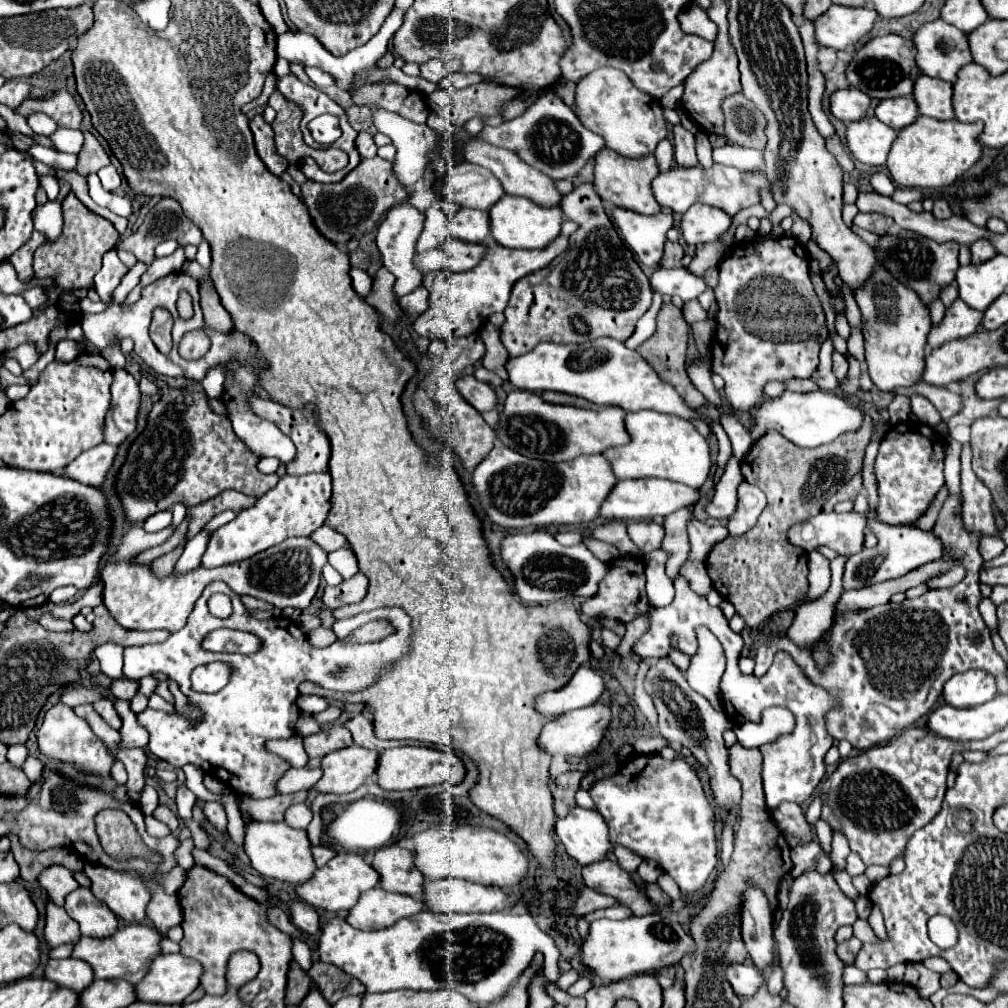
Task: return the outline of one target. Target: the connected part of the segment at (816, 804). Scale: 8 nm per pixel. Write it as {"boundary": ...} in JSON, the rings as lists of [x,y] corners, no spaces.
{"boundary":[[[816,798],[808,809],[806,810],[806,822],[810,822],[810,826],[814,826],[816,822],[818,822],[818,818],[820,818],[820,808],[822,808],[822,800],[820,798]]]}

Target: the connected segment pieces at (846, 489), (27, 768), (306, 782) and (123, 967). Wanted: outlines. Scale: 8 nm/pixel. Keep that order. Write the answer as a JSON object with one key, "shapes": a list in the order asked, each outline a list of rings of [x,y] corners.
{"shapes":[[[[858,472],[858,474],[852,476],[846,484],[842,484],[842,488],[826,502],[824,510],[826,510],[826,512],[832,512],[832,508],[834,508],[836,502],[842,502],[842,500],[854,500],[854,498],[858,496],[860,490],[862,490],[862,474]]],[[[28,756],[22,770],[24,770],[24,774],[28,776],[28,780],[30,780],[32,784],[34,784],[34,782],[40,782],[40,778],[42,778],[42,764],[40,764],[40,760]]],[[[290,768],[288,772],[284,772],[284,776],[280,776],[276,780],[274,788],[276,788],[278,794],[292,794],[292,792],[298,792],[298,790],[308,790],[312,786],[312,782],[318,782],[318,778],[320,778],[318,768],[314,768],[314,770]]],[[[126,924],[114,936],[104,938],[104,940],[80,936],[80,940],[74,944],[72,958],[88,962],[94,970],[96,980],[122,978],[126,982],[136,984],[146,976],[150,962],[160,954],[160,946],[158,946],[160,940],[162,940],[160,934],[156,934],[156,930],[152,930],[146,924]]]]}

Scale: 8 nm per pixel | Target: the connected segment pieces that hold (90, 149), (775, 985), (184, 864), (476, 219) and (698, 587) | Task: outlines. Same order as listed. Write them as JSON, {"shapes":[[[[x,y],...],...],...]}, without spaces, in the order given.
{"shapes":[[[[84,132],[84,146],[78,154],[76,172],[88,176],[88,174],[98,172],[100,168],[104,168],[108,164],[110,164],[108,152],[102,148],[102,144],[96,140],[96,136],[92,136],[90,132]]],[[[774,964],[774,968],[772,968],[772,974],[770,974],[770,978],[768,978],[768,990],[772,992],[772,994],[778,994],[780,990],[782,990],[782,970],[780,970],[780,966],[776,966]]],[[[192,839],[184,840],[181,846],[174,852],[177,864],[185,870],[190,869],[194,865],[194,860],[191,855],[194,846]]],[[[460,208],[450,222],[454,236],[464,242],[482,244],[488,240],[488,212]]],[[[684,562],[684,566],[680,568],[680,574],[688,580],[688,584],[690,584],[690,588],[696,592],[696,594],[700,594],[700,596],[704,596],[704,594],[708,594],[710,590],[712,590],[712,582],[710,582],[710,578],[708,578],[708,574],[706,574],[706,566],[702,564],[702,562]]]]}

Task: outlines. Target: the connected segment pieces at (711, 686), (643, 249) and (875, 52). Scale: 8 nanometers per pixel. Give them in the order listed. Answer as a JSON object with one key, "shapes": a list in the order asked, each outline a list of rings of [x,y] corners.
{"shapes":[[[[698,630],[698,652],[690,658],[690,666],[686,670],[688,684],[720,710],[720,690],[718,682],[724,674],[724,652],[716,636],[712,636],[708,630]]],[[[624,208],[612,210],[614,222],[624,242],[636,252],[638,260],[646,266],[656,266],[662,258],[666,232],[672,228],[672,214],[642,216]]],[[[888,34],[888,36],[876,36],[868,40],[852,58],[852,62],[846,68],[848,84],[870,98],[884,100],[884,98],[896,98],[912,94],[914,80],[918,78],[918,66],[914,62],[914,46],[910,40],[904,40],[902,36]]]]}

